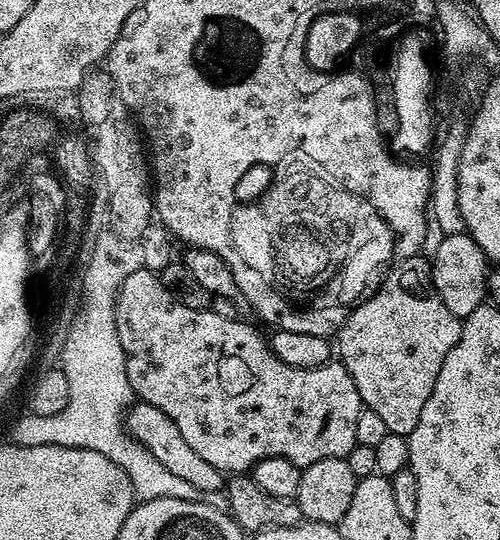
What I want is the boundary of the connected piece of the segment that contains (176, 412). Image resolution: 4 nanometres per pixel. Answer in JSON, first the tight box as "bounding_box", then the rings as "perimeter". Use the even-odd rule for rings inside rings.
{"bounding_box":[114,266,362,474],"perimeter":[[[145,266],[134,270],[134,274],[126,277],[120,289],[116,291],[114,318],[118,330],[118,342],[122,346],[126,358],[126,378],[130,378],[133,393],[143,403],[158,406],[158,410],[162,410],[162,414],[166,414],[166,418],[170,418],[170,422],[174,422],[174,426],[178,426],[182,438],[186,438],[186,442],[194,449],[194,454],[200,455],[202,462],[210,462],[210,466],[214,466],[219,472],[225,474],[244,474],[262,458],[286,458],[286,462],[294,462],[294,466],[303,470],[310,467],[314,462],[322,462],[322,458],[348,457],[350,450],[354,450],[354,446],[357,444],[356,428],[362,405],[358,386],[354,386],[354,378],[350,378],[350,374],[343,364],[329,362],[314,370],[302,370],[294,366],[286,366],[286,362],[279,360],[268,349],[267,339],[263,335],[260,337],[259,330],[254,325],[247,324],[247,319],[231,320],[230,318],[222,318],[222,314],[211,310],[206,312],[190,310],[190,306],[186,306],[179,300],[175,292],[165,286],[159,275],[155,271],[151,272],[150,268]]]}

